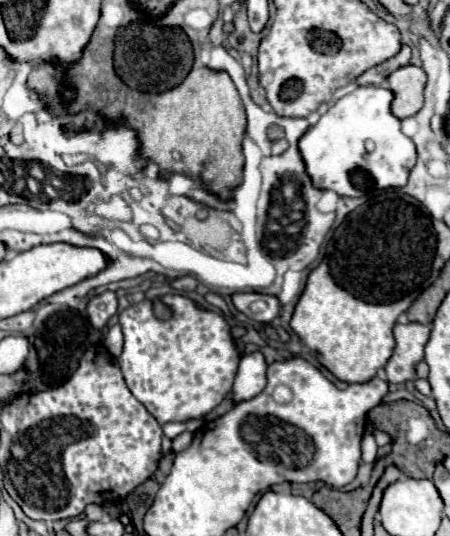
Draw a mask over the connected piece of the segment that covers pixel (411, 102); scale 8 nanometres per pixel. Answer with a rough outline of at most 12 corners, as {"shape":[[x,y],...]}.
{"shape":[[407,65],[389,75],[393,115],[415,115],[423,107],[427,75]]}

